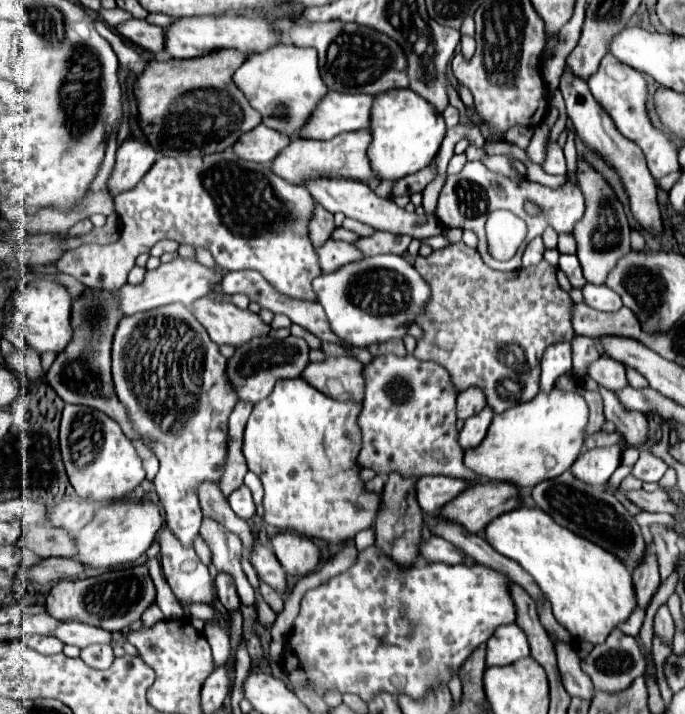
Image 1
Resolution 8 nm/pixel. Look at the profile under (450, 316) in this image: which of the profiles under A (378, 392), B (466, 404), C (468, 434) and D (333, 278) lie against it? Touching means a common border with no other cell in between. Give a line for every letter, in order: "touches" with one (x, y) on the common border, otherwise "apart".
A: touches (442, 366)
B: touches (480, 392)
C: touches (491, 409)
D: touches (427, 285)

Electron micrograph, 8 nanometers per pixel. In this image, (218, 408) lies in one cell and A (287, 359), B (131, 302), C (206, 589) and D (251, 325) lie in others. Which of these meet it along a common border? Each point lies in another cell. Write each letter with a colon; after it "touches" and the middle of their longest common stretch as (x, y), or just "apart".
A: touches (228, 381)
B: touches (158, 307)
C: touches (177, 538)
D: touches (202, 326)

